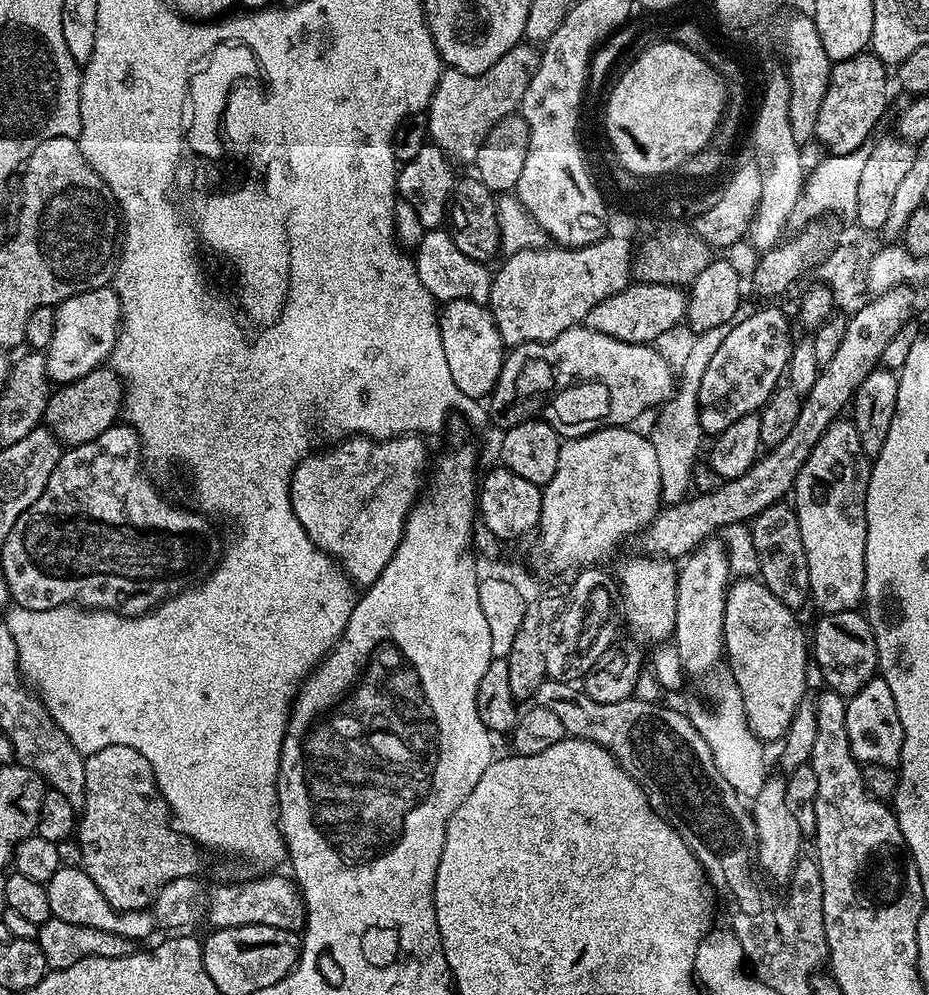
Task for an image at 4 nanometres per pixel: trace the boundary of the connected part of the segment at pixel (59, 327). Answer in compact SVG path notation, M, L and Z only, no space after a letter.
M115 287L79 292L55 305L54 335L44 352L49 381L53 385L69 384L95 372L111 357L120 332L120 299Z

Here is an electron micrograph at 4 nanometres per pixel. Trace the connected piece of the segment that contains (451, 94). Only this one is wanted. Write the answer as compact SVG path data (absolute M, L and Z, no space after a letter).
M531 43L515 44L494 66L486 71L471 76L465 72L444 70L426 109L428 135L431 143L440 147L453 161L471 165L476 159L478 150L490 134L490 130L502 118L513 115L519 109L522 98L526 94L526 86L530 86L530 78L534 78L534 70L540 65L540 52Z

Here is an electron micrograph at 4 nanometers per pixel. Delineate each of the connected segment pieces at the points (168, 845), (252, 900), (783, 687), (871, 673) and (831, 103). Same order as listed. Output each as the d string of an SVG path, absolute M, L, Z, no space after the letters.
M106 746L106 750L87 756L84 769L84 806L78 816L79 863L112 906L120 912L143 912L170 882L199 873L202 849L195 840L176 831L164 795L156 788L150 762L138 750L130 750L130 746Z
M260 874L257 880L240 880L237 884L220 884L208 896L208 920L213 929L238 926L275 926L300 934L304 930L304 895L291 875Z
M740 578L737 579L728 590L726 610L724 611L724 642L728 659L729 671L735 678L737 686L739 686L739 692L742 694L743 706L747 714L747 722L751 730L762 742L769 742L768 740L779 741L783 739L785 733L788 732L789 724L793 721L794 714L797 712L798 706L806 698L806 682L808 680L808 664L810 668L810 652L808 649L808 640L797 620L798 616L795 611L788 609L776 596L773 596L772 592L768 590L767 586L758 578Z
M859 611L825 613L810 638L810 652L825 684L839 696L850 697L862 690L866 682L875 679L879 664L877 644L867 617Z
M871 50L833 63L826 86L826 98L822 98L822 106L818 109L815 134L815 139L823 144L831 155L850 154L865 147L873 139L872 131L888 108L888 80L890 84L889 69Z

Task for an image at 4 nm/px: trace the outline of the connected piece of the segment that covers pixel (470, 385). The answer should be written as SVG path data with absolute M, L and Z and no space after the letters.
M450 300L439 309L438 319L442 350L446 350L446 363L450 366L450 375L454 377L454 386L458 386L461 394L477 402L491 397L502 374L506 355L506 345L498 334L492 309L469 300Z

